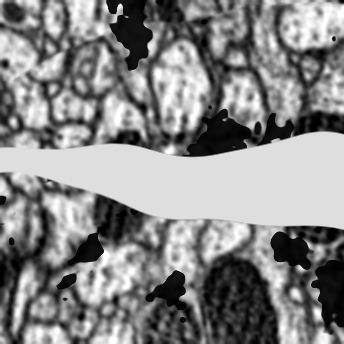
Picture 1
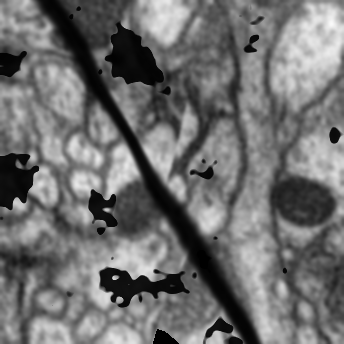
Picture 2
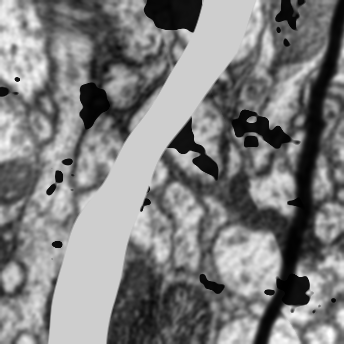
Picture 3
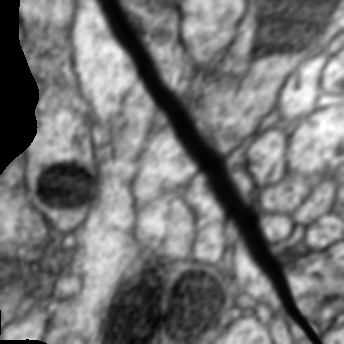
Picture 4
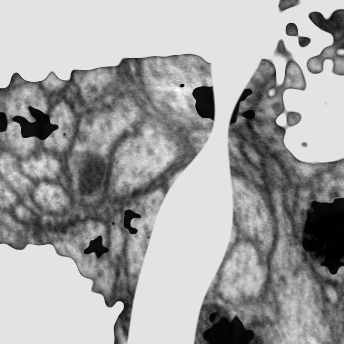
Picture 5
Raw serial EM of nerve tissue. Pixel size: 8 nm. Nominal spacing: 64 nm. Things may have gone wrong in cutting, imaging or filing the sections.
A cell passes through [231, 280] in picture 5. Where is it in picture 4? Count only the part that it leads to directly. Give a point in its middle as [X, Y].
[163, 224]

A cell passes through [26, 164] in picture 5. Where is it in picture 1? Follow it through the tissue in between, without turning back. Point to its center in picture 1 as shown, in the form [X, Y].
[67, 108]

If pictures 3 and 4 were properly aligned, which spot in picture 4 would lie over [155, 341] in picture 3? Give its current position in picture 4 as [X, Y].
[157, 330]

